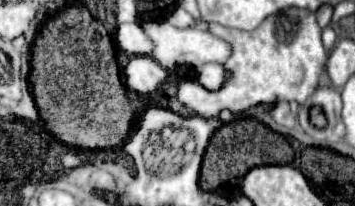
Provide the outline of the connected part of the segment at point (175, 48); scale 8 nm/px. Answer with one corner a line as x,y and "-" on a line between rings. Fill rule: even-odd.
151,22
145,28
145,34
155,42
155,52
151,54
163,68
171,70
175,66
201,66
201,64
225,64
229,60
231,54
231,46
229,42
213,36
207,28
175,28
169,22

